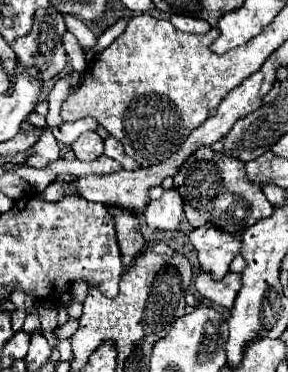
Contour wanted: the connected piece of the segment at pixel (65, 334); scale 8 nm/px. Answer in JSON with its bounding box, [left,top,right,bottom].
[54,319,79,339]

